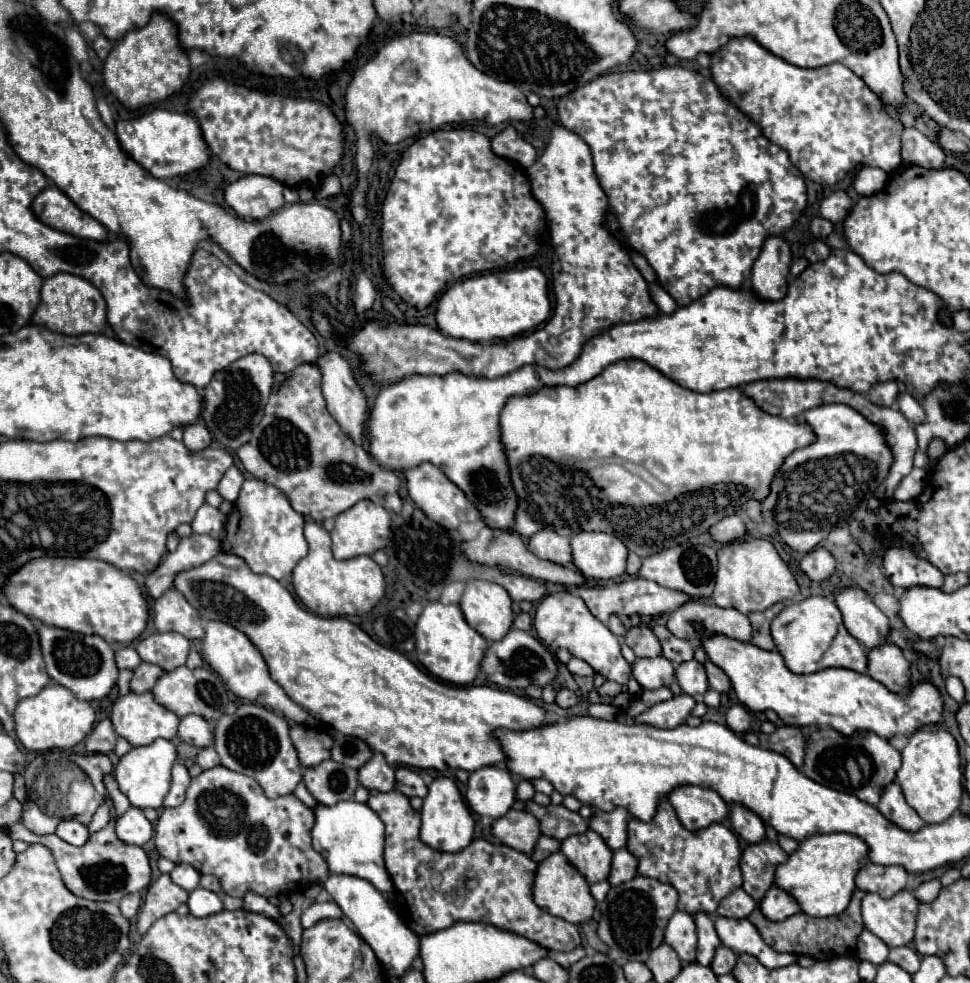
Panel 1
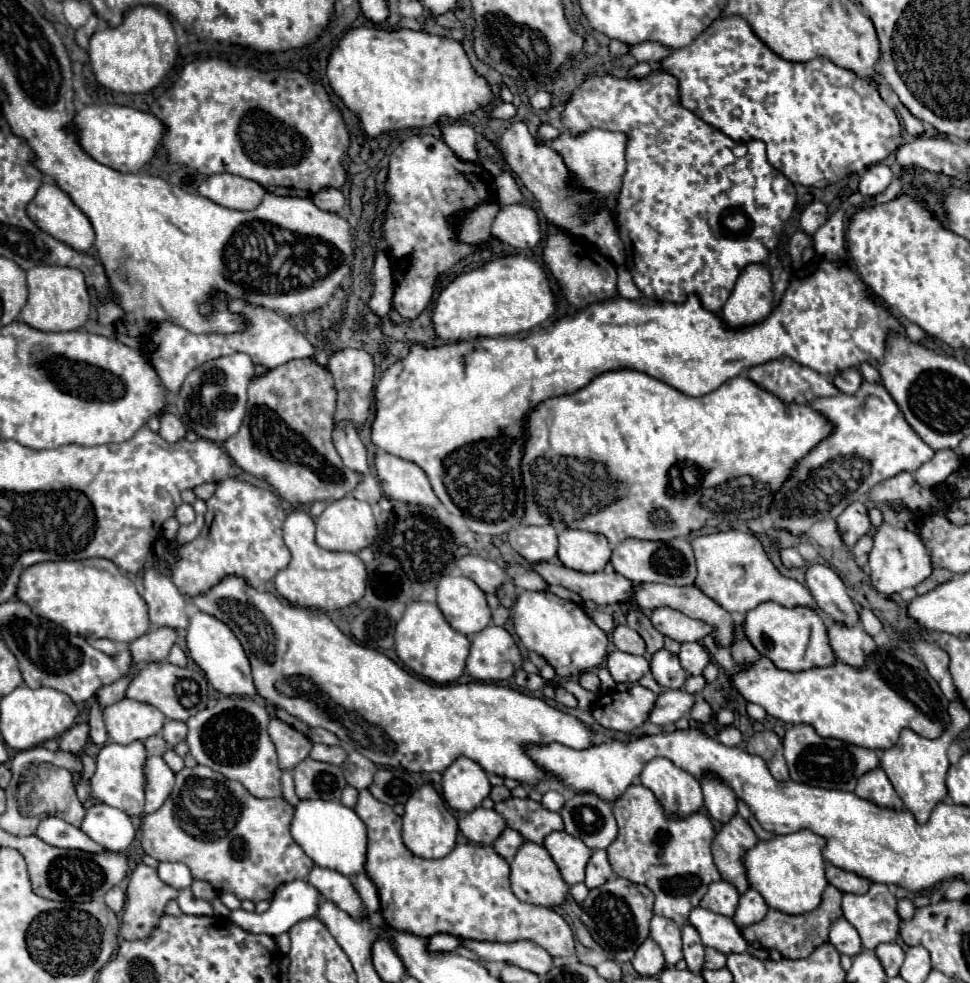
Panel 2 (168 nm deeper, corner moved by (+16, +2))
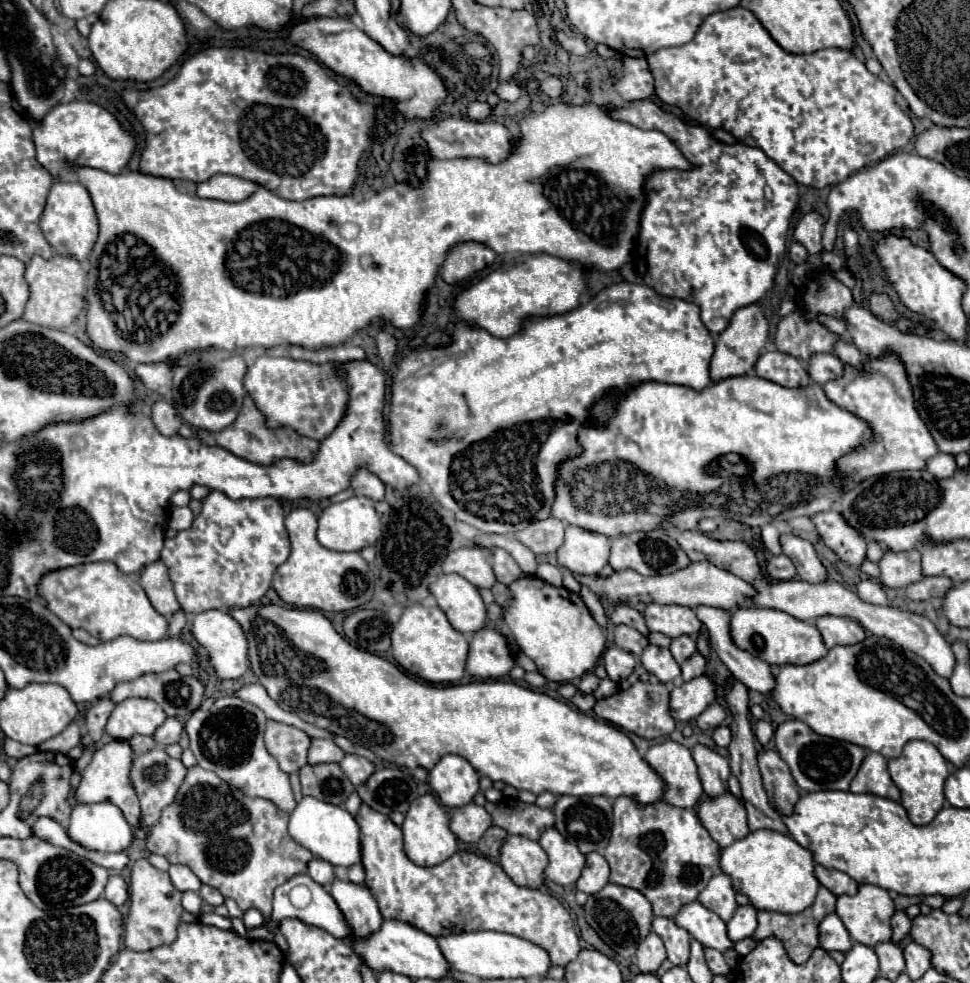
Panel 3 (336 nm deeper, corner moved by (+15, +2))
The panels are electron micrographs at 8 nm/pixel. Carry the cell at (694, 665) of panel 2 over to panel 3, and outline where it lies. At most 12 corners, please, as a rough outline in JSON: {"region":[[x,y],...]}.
{"region":[[691,636],[671,640],[675,662],[681,664],[689,654],[697,652]]}

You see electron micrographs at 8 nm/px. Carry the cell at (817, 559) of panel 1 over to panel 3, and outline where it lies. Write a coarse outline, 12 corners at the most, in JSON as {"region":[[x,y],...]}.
{"region":[[773,556],[765,572],[771,580],[793,580],[797,570],[789,558]]}

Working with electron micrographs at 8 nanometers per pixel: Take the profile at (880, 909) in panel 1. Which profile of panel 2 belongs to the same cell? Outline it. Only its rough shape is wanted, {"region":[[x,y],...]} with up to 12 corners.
{"region":[[884,884],[844,894],[844,918],[862,946],[894,942],[900,916]]}

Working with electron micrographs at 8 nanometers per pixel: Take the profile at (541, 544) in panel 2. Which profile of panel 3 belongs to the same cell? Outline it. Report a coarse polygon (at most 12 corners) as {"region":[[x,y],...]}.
{"region":[[557,518],[515,532],[535,554],[551,554],[563,544],[567,524]]}

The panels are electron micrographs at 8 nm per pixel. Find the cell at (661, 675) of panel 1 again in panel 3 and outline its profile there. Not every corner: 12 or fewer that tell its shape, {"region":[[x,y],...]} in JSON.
{"region":[[613,646],[603,652],[603,664],[613,682],[633,672],[637,662]]}

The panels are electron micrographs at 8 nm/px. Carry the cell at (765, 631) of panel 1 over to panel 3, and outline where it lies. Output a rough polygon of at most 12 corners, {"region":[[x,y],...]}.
{"region":[[733,680],[731,772],[741,784],[749,830],[787,834],[769,806],[747,720],[747,688]]}

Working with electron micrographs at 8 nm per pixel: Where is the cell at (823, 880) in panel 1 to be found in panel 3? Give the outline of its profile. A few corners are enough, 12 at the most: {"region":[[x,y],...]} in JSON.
{"region":[[755,830],[721,850],[733,890],[795,914],[819,890],[813,854]]}

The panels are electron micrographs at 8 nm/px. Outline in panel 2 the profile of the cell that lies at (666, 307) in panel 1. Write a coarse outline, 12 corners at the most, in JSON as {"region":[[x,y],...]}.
{"region":[[626,266],[618,268],[618,294],[628,300],[642,298]]}

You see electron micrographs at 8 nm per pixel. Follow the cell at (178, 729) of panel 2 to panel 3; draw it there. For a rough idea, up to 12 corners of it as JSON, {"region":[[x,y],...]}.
{"region":[[167,718],[153,734],[157,744],[179,742],[183,724]]}

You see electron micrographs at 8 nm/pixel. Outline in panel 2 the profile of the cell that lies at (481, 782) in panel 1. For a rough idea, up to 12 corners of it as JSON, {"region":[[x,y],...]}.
{"region":[[456,758],[442,774],[442,794],[458,812],[490,796],[482,766]]}

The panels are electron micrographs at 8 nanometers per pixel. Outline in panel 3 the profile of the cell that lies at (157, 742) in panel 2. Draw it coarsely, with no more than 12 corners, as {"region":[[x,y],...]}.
{"region":[[133,736],[129,740],[133,754],[145,754],[157,744],[151,736]]}

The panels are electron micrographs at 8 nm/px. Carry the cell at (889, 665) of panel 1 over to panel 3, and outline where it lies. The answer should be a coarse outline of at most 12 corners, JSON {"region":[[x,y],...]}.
{"region":[[821,616],[815,626],[827,648],[865,640],[851,618]]}

